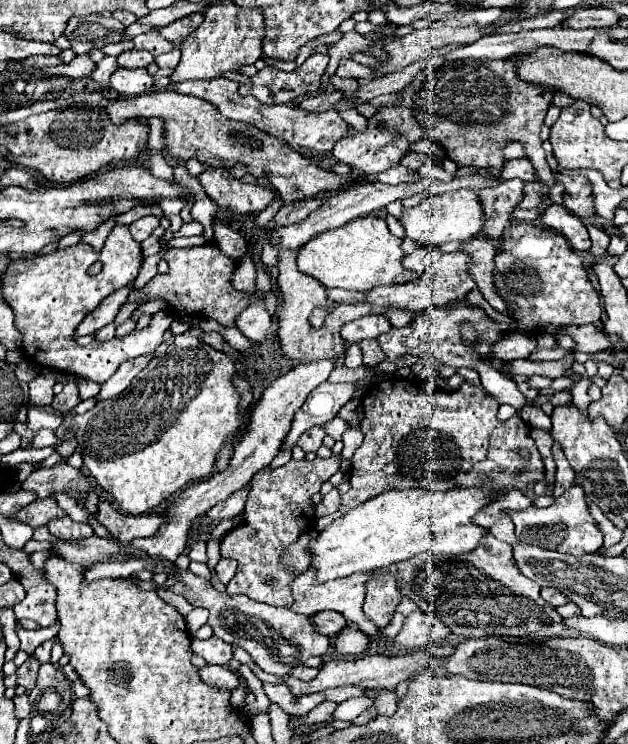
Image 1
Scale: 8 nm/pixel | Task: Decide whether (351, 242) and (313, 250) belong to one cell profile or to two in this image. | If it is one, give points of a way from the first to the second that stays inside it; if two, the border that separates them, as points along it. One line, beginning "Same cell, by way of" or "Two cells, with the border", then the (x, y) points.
Same cell, by way of (335, 251)

